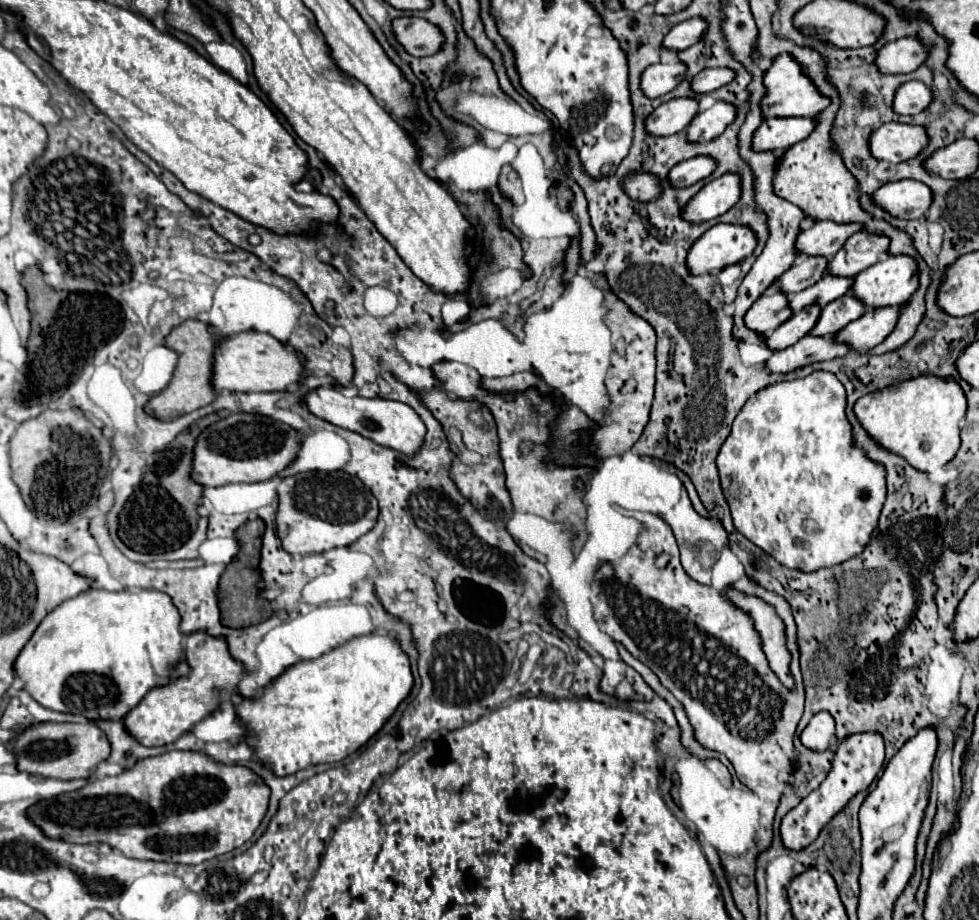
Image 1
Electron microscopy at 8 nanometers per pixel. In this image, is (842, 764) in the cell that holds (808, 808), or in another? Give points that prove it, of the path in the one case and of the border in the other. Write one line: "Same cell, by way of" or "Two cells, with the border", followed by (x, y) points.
Same cell, by way of (833, 794)

